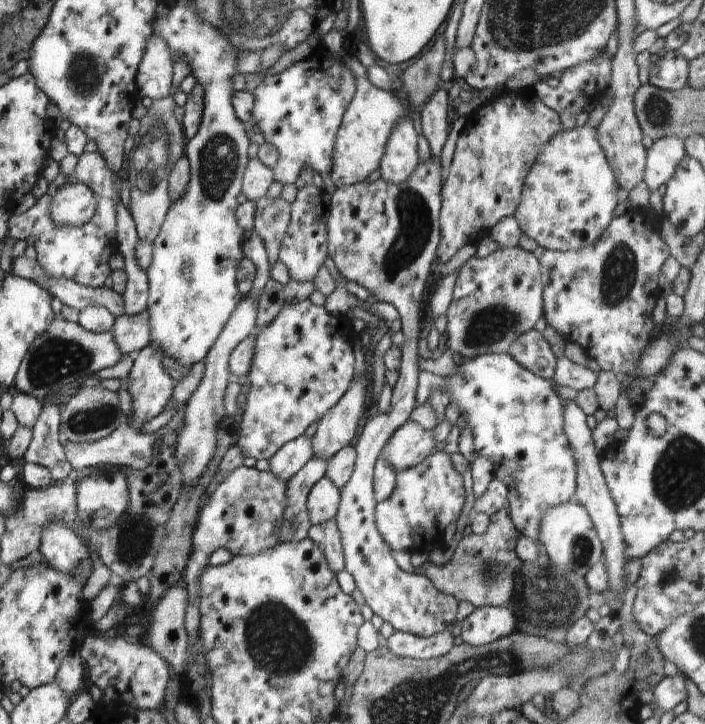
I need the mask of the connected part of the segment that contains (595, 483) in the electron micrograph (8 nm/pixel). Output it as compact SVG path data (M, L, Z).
M568 399L564 401L563 406L563 429L568 442L574 451L576 461L576 480L577 487L575 490L578 502L584 506L592 519L594 528L599 536L599 541L603 546L603 559L607 568L608 587L613 591L619 592L623 598L624 590L624 565L627 558L625 557L625 544L621 533L620 519L616 510L616 505L610 496L604 475L602 474L599 464L602 457L595 451L594 441L591 435L591 429L586 423L586 415L576 404L575 400Z

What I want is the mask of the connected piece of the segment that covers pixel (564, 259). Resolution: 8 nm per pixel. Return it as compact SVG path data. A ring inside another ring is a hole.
M631 211L611 220L601 237L582 250L555 251L545 249L540 256L541 281L543 282L543 317L547 324L560 333L566 342L575 342L582 347L588 358L593 358L602 371L633 376L637 361L655 334L652 311L660 287L659 272L669 257L668 245L661 232L650 224L643 224L643 217L637 211Z

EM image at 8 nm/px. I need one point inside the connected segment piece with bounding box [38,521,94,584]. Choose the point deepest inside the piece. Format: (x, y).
(61, 548)

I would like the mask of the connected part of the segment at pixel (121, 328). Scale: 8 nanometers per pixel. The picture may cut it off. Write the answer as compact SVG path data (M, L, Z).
M148 311L131 317L120 315L114 319L110 332L122 355L137 354L151 342Z

